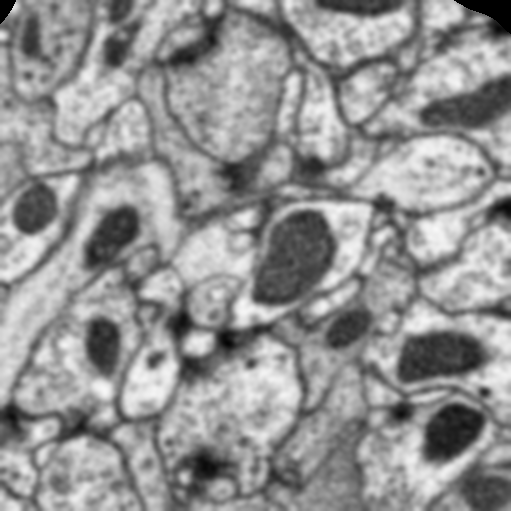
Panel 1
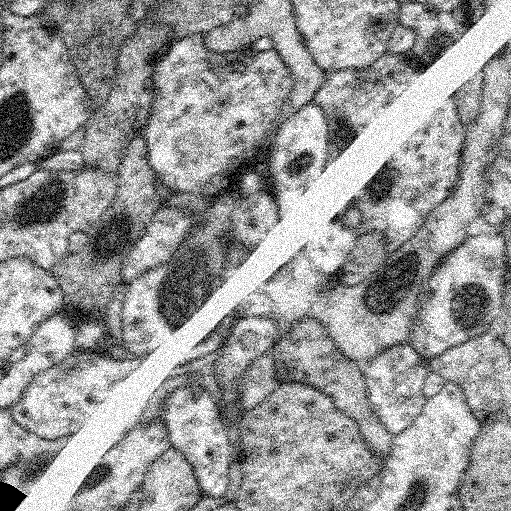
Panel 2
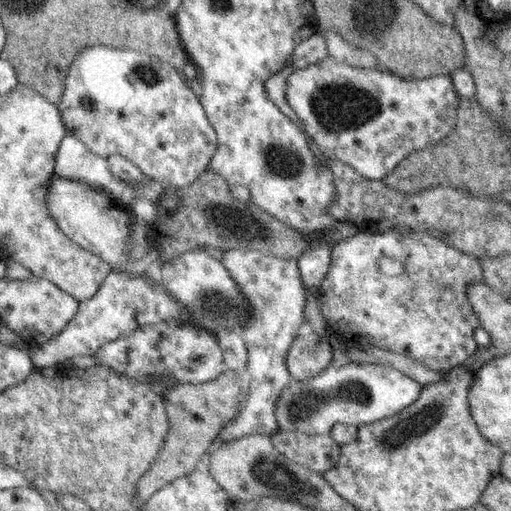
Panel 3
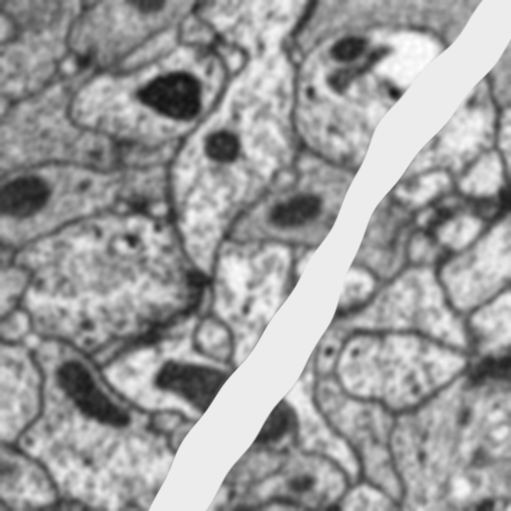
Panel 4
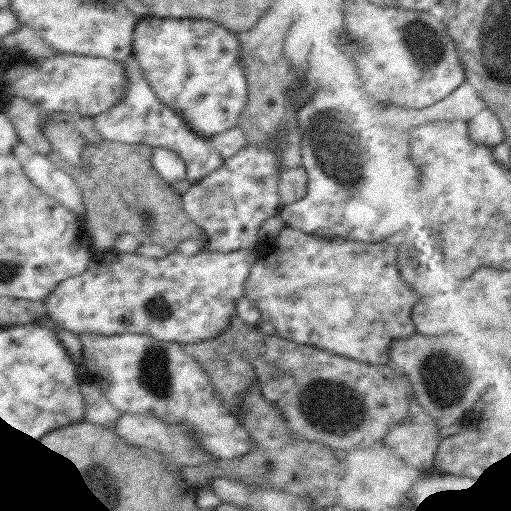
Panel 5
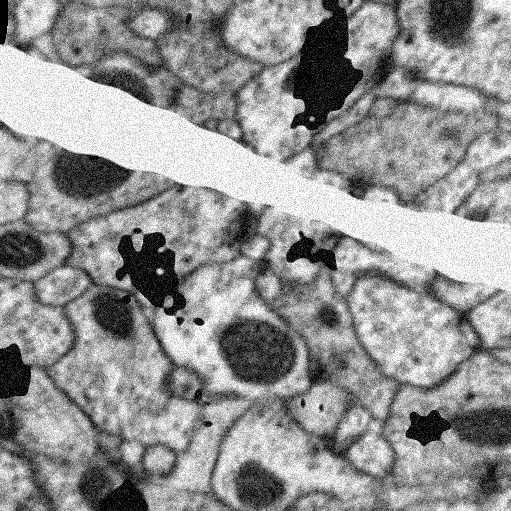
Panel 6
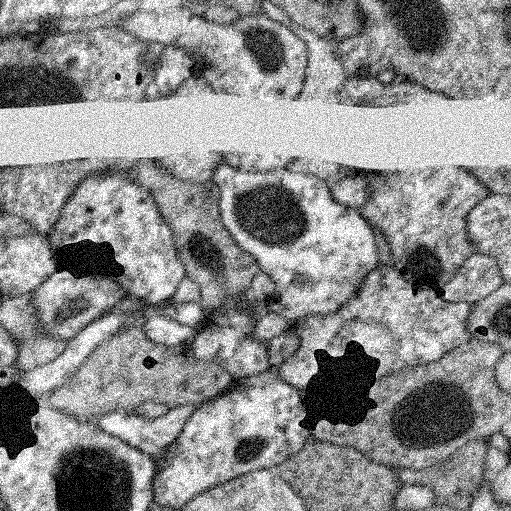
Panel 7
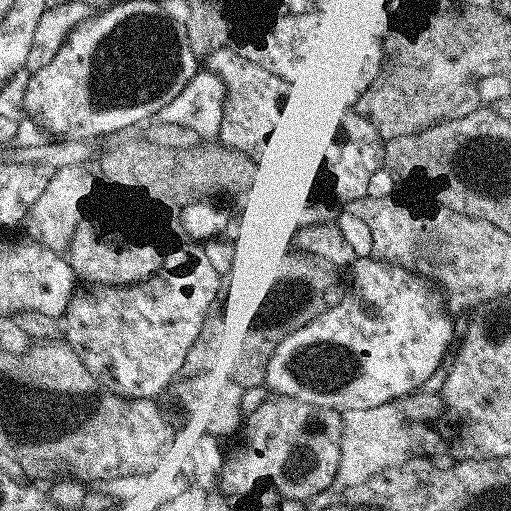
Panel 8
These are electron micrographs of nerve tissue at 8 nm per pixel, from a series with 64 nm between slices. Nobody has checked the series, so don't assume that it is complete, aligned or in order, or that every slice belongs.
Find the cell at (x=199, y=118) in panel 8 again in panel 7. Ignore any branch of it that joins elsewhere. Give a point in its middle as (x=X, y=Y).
(x=156, y=435)

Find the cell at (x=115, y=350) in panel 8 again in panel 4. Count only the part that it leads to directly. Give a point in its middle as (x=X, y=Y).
(x=400, y=372)

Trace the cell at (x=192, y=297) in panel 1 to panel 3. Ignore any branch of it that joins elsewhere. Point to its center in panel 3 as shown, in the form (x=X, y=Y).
(x=309, y=355)

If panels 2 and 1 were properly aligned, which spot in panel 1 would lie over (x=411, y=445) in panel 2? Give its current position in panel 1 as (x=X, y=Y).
(x=121, y=83)

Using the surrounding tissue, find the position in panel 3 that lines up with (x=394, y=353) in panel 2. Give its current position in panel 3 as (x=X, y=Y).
(x=216, y=497)

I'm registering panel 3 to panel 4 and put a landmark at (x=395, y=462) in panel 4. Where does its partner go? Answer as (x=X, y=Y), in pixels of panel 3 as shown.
(x=159, y=453)

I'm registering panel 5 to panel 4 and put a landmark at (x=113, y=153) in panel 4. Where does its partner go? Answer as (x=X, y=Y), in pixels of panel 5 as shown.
(x=238, y=382)

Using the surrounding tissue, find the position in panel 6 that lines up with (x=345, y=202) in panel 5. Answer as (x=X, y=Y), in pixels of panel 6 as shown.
(x=212, y=311)

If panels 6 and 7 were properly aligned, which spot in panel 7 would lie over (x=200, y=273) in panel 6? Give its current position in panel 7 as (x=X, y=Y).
(x=329, y=300)

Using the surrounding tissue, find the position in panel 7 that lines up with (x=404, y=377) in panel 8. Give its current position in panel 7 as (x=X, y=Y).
(x=343, y=217)

